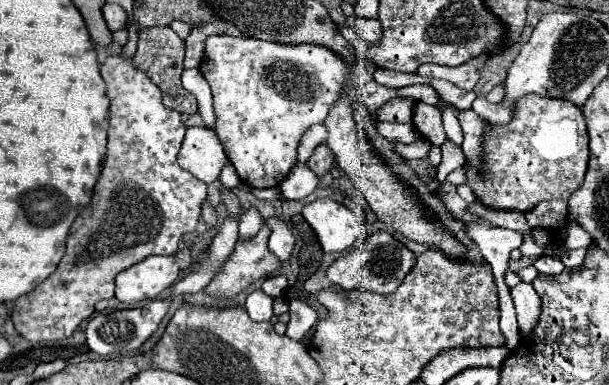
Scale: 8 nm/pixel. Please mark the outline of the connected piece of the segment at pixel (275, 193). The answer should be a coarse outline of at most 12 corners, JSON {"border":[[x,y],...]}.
{"border":[[253,188],[255,198],[263,202],[279,200],[279,188]]}

